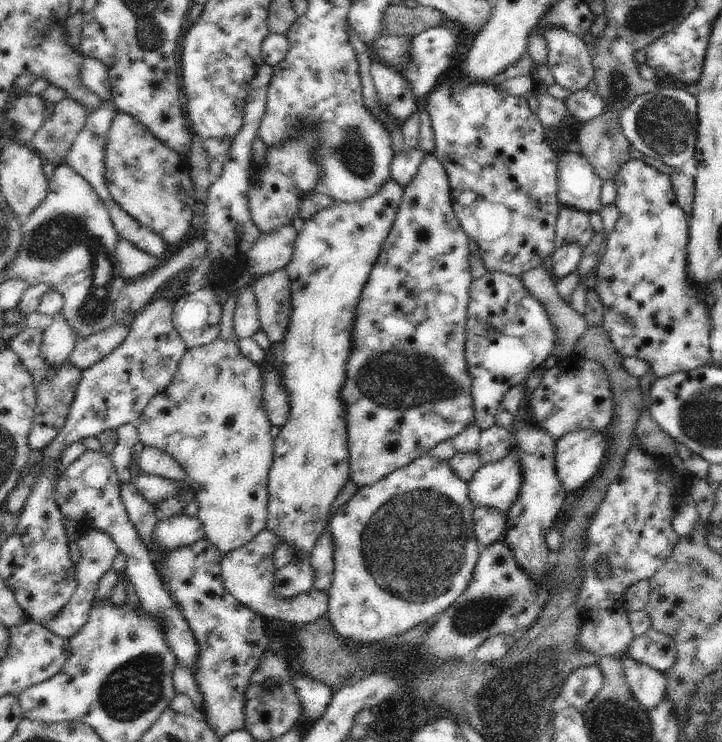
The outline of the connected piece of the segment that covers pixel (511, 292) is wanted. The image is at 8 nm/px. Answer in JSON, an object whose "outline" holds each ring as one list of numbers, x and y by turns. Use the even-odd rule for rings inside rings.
{"outline":[[498,271,487,272,479,279,473,279,469,288,467,315,465,357,469,375,472,377,471,395,475,408,475,424,483,431,495,423,495,416,500,410,500,401,503,396,511,388,523,384,532,371,552,355,556,335,542,303,524,288,517,276]]}

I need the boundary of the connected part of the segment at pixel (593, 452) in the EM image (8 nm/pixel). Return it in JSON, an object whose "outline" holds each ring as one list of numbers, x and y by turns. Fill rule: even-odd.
{"outline":[[591,430,574,431,556,440,556,474,565,492,574,494,593,480,605,459,606,434]]}

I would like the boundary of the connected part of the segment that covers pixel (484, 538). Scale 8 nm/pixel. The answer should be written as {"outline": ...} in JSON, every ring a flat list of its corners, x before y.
{"outline":[[480,507,473,512,473,529,476,540,484,550,502,539,505,534,507,516,491,508]]}

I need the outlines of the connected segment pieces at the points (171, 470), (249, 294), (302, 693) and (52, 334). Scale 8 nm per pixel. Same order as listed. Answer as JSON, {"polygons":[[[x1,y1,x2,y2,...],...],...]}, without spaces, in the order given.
{"polygons":[[[145,446,143,448,137,458,137,466,146,474,158,475,168,480,183,483,187,478,186,471,171,454,154,447]],[[252,286,244,289,237,298,233,314,233,329,237,340,247,339,261,330,257,298]],[[298,673,293,675,292,682,302,701,303,715,316,722,327,709,333,690,322,681]],[[66,320,54,321,45,331,41,342,41,355,47,365,56,373,74,350,76,333]]]}

